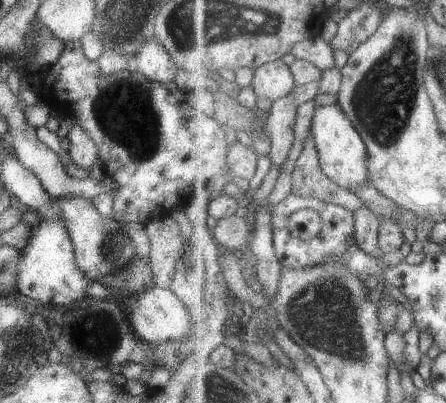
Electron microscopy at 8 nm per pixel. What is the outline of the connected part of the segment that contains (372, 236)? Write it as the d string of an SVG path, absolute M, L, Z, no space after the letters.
M368 206L357 209L355 214L357 219L357 231L354 237L358 239L362 249L365 249L375 258L381 259L385 254L379 242L381 225L384 221Z

